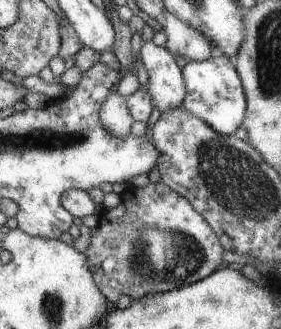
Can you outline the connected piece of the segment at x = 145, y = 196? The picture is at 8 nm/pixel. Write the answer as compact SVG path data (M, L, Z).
M162 181L149 182L141 188L128 186L120 193L119 204L112 209L104 209L99 218L98 224L91 228L85 253L91 275L112 307L120 295L129 295L132 300L138 300L149 294L163 294L209 277L217 268L224 266L223 246L211 226L187 199Z

